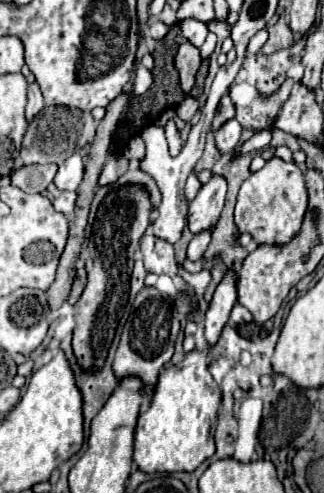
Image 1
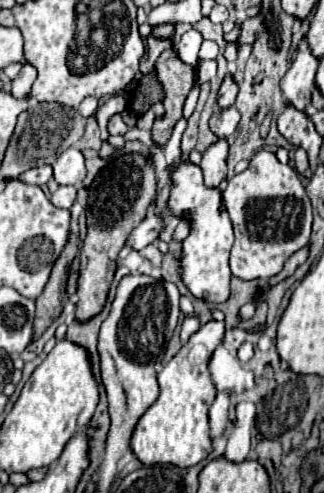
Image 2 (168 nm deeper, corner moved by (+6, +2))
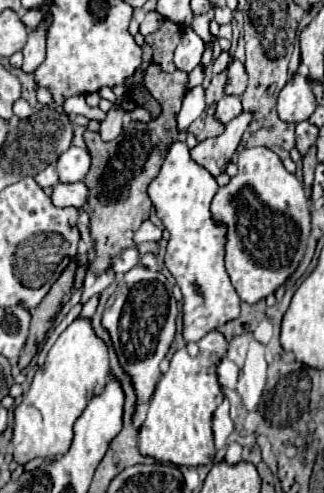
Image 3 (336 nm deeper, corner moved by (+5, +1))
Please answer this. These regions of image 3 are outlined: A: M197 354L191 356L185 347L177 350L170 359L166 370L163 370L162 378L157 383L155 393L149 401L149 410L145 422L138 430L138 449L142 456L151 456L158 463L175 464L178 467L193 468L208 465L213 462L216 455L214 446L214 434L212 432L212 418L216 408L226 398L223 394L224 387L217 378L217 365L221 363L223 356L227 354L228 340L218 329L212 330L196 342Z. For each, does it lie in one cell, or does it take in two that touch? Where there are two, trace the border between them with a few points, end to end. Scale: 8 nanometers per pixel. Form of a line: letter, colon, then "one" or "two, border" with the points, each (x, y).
A: one

